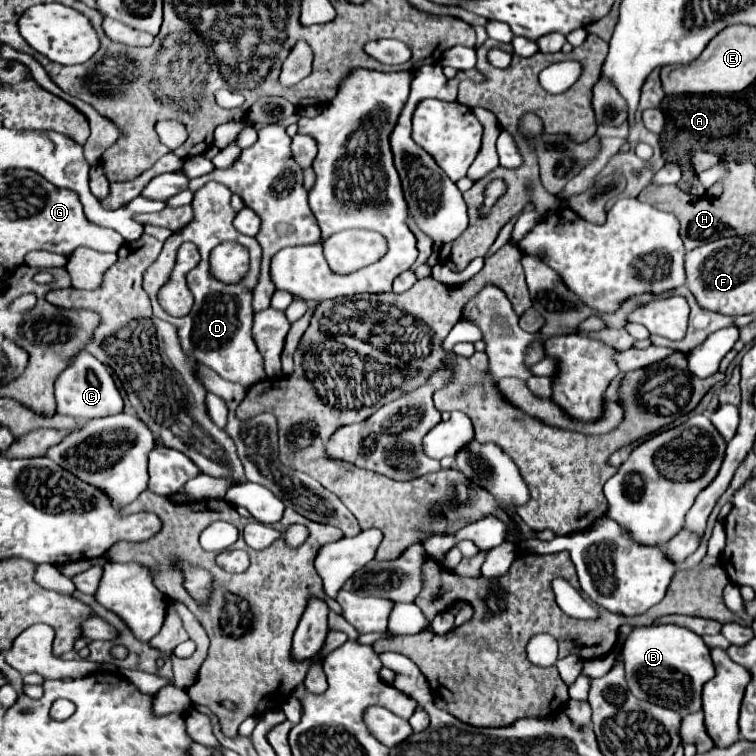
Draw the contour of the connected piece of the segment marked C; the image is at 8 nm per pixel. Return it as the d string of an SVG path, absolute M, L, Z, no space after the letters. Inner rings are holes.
M79 351L75 355L75 361L57 377L55 399L57 399L57 413L71 415L81 421L115 415L115 413L123 411L123 399L119 395L119 389L115 387L115 381L111 377L109 369L105 365L101 365L101 361L97 361L87 351Z

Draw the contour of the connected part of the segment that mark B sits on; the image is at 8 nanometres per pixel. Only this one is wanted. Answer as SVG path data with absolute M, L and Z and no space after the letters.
M679 625L633 627L623 643L621 655L629 691L637 699L673 709L679 715L701 709L701 687L715 675L715 669L709 647L697 633Z

